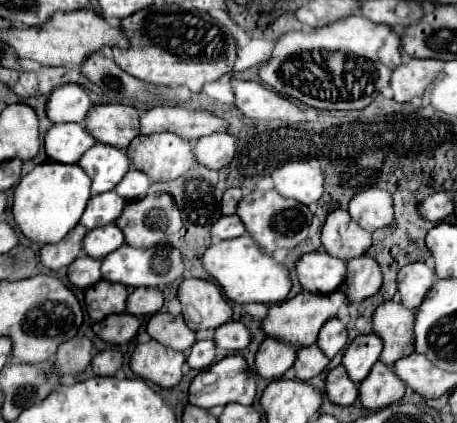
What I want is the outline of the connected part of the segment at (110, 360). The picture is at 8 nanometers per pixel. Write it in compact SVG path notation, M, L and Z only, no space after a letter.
M100 351L92 359L94 375L114 375L122 367L122 355L118 351Z

